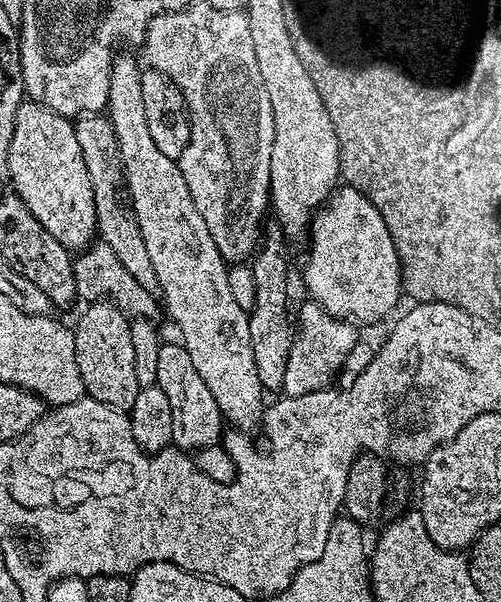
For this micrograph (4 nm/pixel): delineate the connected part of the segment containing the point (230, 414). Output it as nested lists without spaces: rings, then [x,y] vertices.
[[[119,52],[115,56],[114,63],[110,68],[110,78],[108,79],[108,103],[106,109],[111,125],[114,127],[114,135],[118,139],[118,153],[120,160],[120,173],[124,178],[124,189],[130,192],[128,196],[128,204],[138,221],[138,230],[140,235],[144,235],[144,247],[148,247],[148,259],[152,259],[152,271],[156,271],[156,279],[158,280],[157,292],[160,294],[161,300],[164,302],[164,309],[170,312],[170,317],[174,320],[176,328],[182,332],[180,337],[181,344],[185,345],[188,355],[192,355],[192,364],[196,366],[196,371],[200,375],[200,379],[204,379],[204,383],[208,383],[208,391],[212,391],[212,396],[216,399],[216,403],[220,407],[223,418],[227,422],[230,421],[235,430],[251,431],[259,428],[262,415],[264,412],[264,390],[260,383],[260,375],[256,375],[256,359],[252,355],[252,343],[250,342],[250,332],[248,331],[248,323],[250,322],[250,314],[244,307],[240,307],[240,303],[236,303],[236,295],[232,295],[232,283],[228,283],[228,275],[230,270],[228,263],[220,255],[220,251],[216,247],[216,242],[212,239],[212,234],[208,231],[208,223],[204,223],[204,215],[200,215],[200,211],[196,211],[196,203],[192,199],[192,191],[188,191],[188,183],[184,183],[184,175],[180,171],[177,160],[168,155],[164,155],[164,151],[160,151],[160,147],[156,147],[156,142],[152,140],[152,131],[148,131],[148,111],[144,111],[144,87],[147,82],[142,80],[143,66],[138,65],[138,61],[130,53]]]

